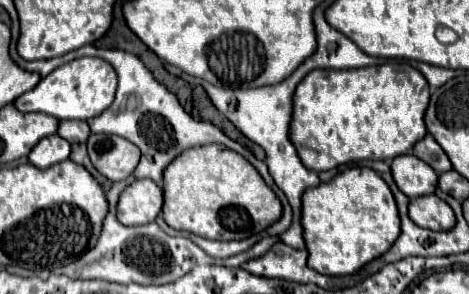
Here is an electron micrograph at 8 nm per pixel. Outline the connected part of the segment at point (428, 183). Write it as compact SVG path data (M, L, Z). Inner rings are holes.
M413 154L397 156L391 162L391 174L397 188L407 198L417 198L425 194L433 194L437 190L437 174L429 164L419 160Z

